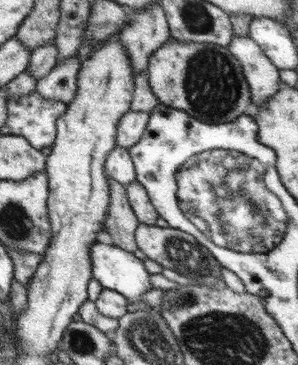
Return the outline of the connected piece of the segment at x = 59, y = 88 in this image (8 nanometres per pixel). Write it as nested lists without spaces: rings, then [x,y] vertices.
[[[77,56],[56,64],[46,76],[37,80],[36,91],[48,100],[60,100],[64,104],[70,104],[76,94],[76,76],[79,68]]]

